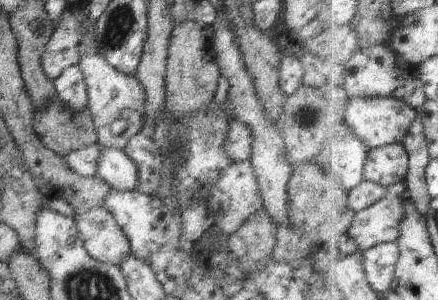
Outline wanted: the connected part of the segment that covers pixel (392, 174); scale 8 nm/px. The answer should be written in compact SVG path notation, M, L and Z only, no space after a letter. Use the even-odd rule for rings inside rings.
M397 142L370 150L369 161L365 166L365 179L390 188L406 180L409 170L409 151L404 144Z

